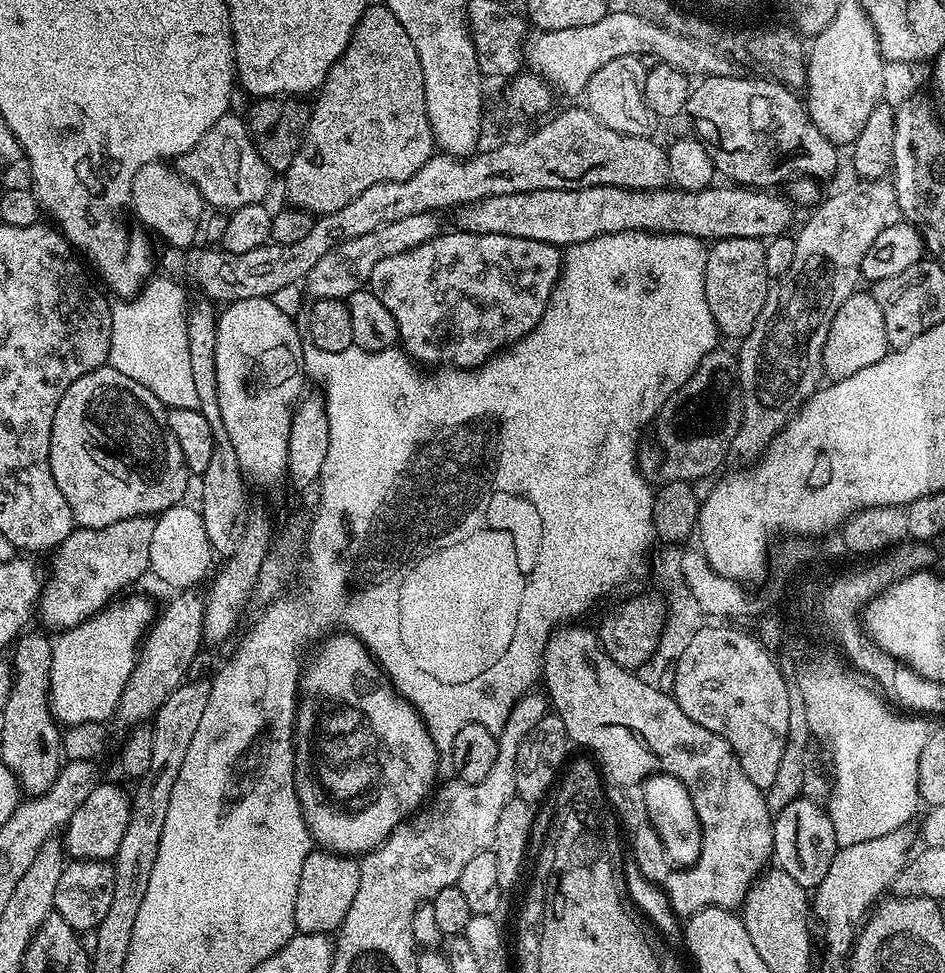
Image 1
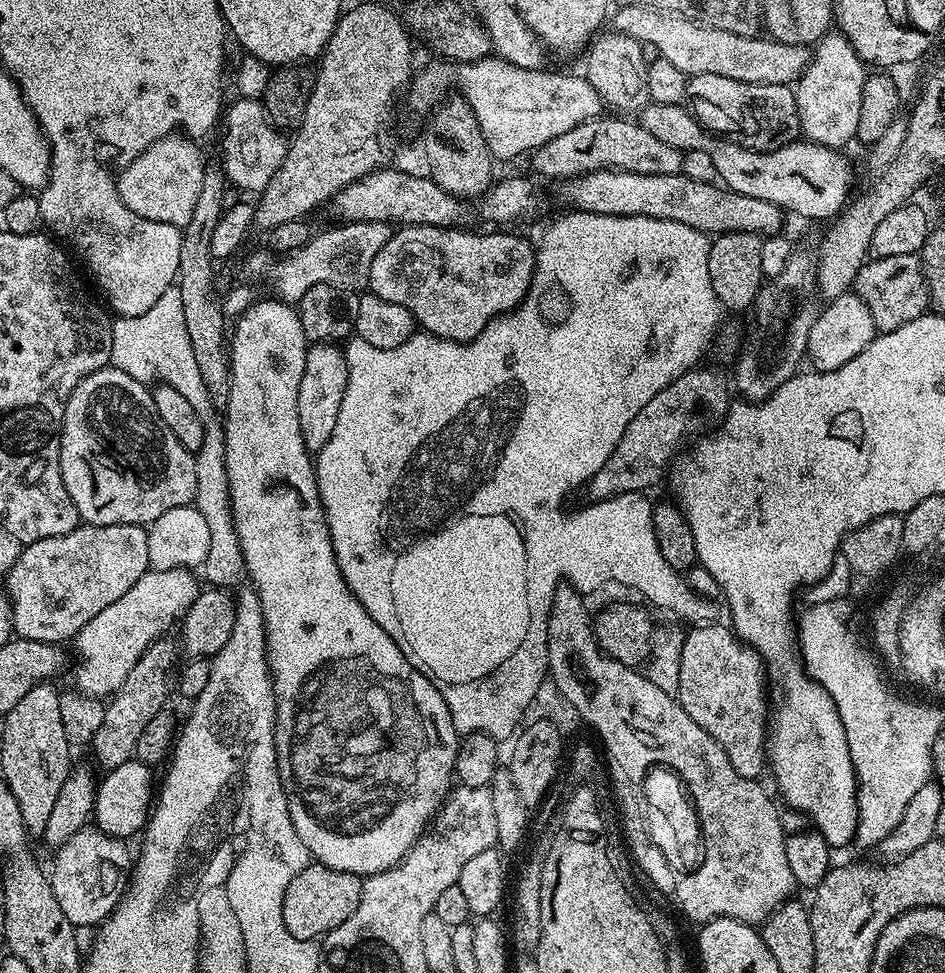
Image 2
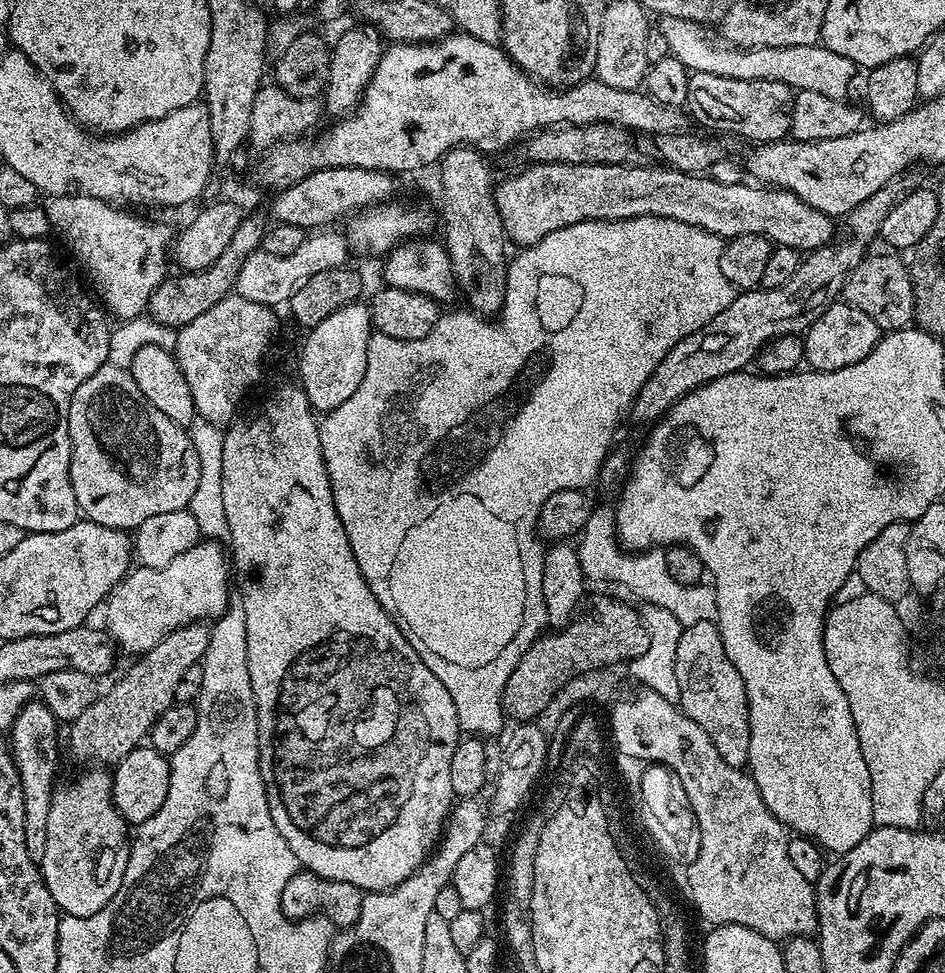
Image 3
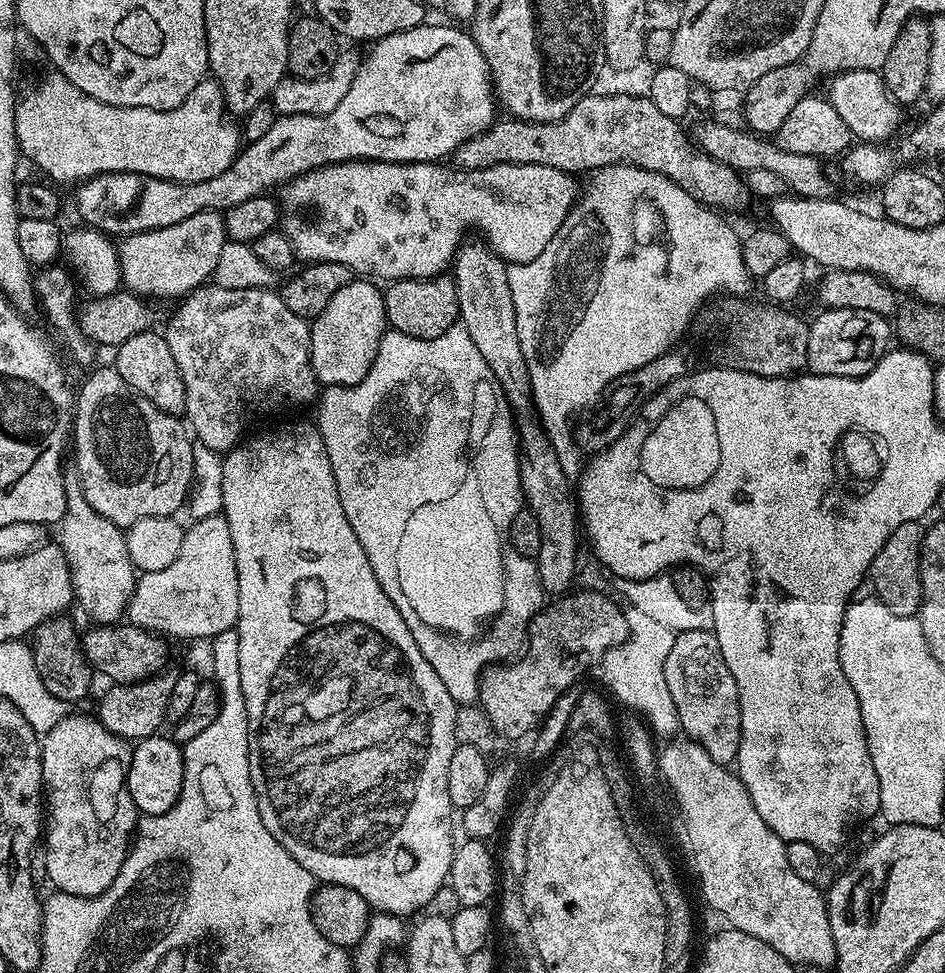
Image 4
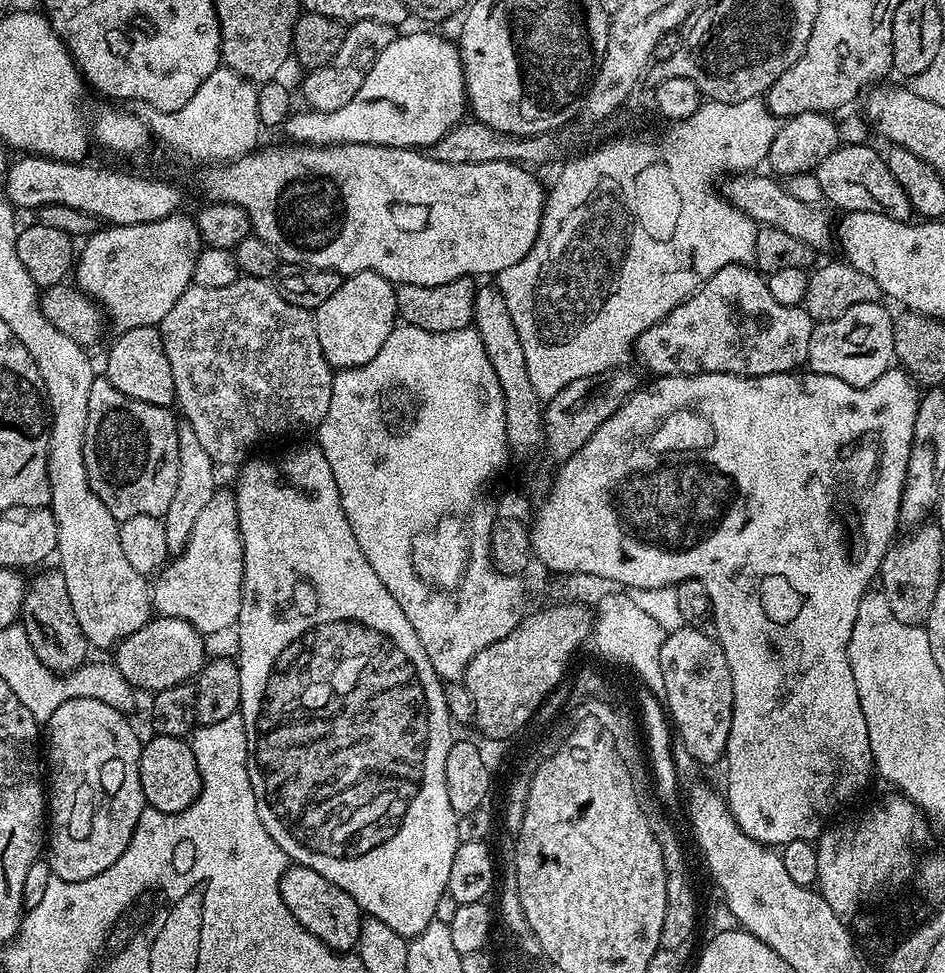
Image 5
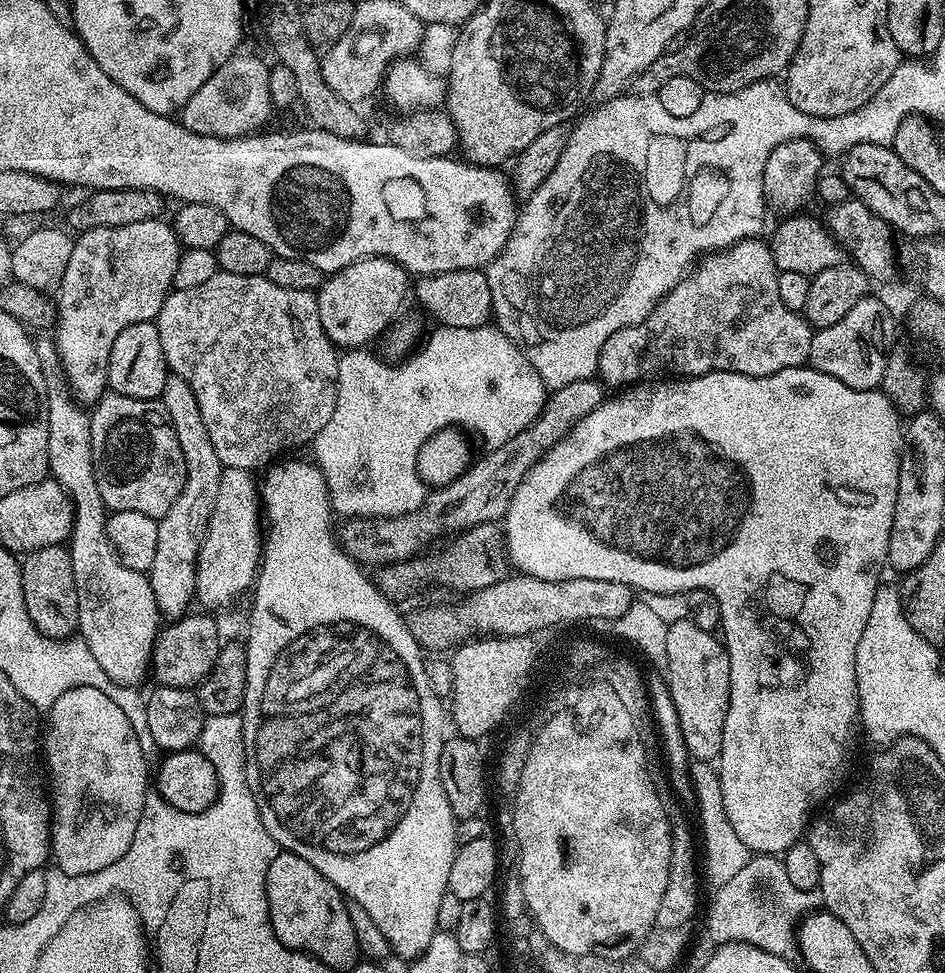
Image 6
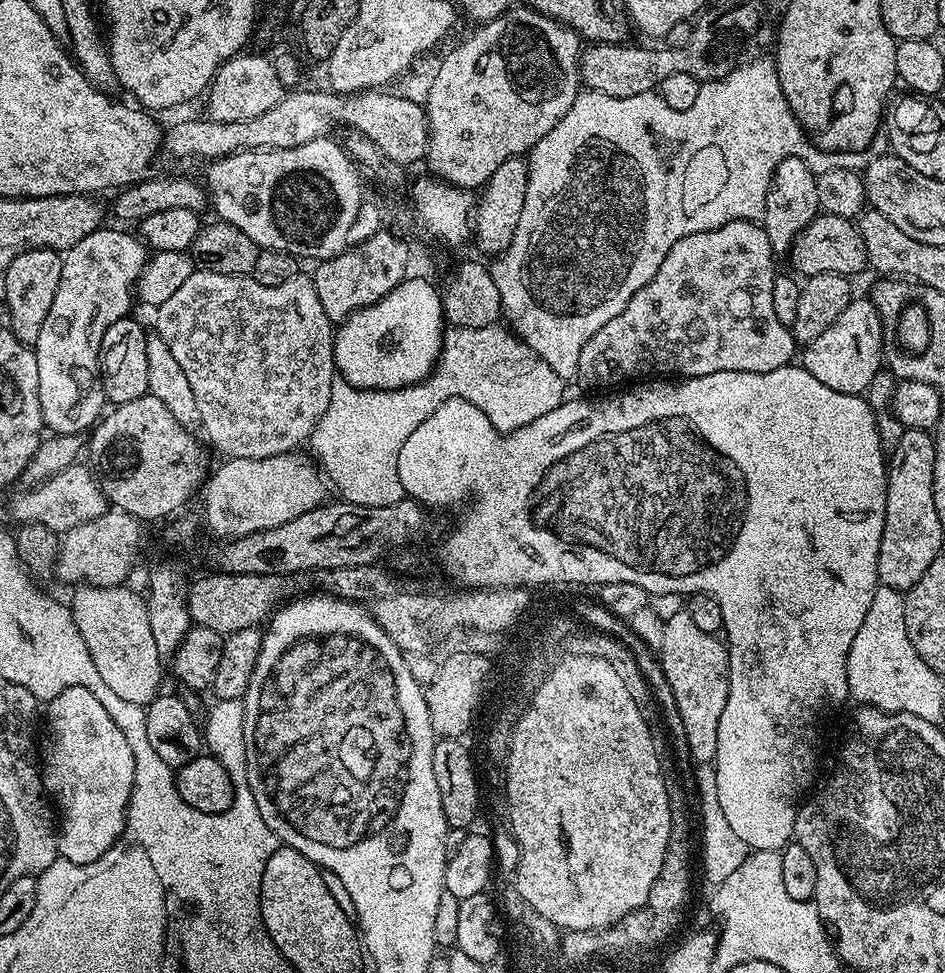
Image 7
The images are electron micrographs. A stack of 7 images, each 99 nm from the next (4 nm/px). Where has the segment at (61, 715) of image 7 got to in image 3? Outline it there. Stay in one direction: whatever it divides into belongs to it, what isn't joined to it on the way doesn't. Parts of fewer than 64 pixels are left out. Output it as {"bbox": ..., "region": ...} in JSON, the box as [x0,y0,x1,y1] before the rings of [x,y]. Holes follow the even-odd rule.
{"bbox":[38,772,130,916],"region":[[[94,772],[84,777],[77,788],[72,788],[69,792],[60,791],[52,793],[50,818],[46,824],[46,850],[43,858],[38,861],[38,867],[44,885],[50,890],[56,907],[63,915],[93,916],[121,895],[128,865],[130,828],[112,803],[112,789],[107,775]]]}

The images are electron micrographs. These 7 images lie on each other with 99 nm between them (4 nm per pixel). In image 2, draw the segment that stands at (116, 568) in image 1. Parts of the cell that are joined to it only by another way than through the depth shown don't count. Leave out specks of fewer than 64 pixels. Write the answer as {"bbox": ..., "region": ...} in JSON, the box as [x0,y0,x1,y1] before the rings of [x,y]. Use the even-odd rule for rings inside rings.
{"bbox":[6,523,149,644],"region":[[[81,523],[70,534],[62,534],[54,538],[42,538],[38,542],[21,547],[20,557],[6,575],[8,589],[6,595],[12,606],[12,622],[14,632],[22,639],[57,644],[62,640],[71,641],[77,632],[90,622],[110,602],[118,602],[138,578],[149,571],[148,562],[148,529],[143,524],[101,524]]]}

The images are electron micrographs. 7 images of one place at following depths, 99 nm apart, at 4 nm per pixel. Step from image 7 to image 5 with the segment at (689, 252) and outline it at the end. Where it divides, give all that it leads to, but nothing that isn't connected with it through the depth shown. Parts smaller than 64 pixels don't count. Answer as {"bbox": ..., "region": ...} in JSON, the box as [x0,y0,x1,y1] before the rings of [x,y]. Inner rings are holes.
{"bbox":[634,264,814,376],"region":[[[731,264],[687,296],[669,316],[652,324],[634,345],[637,356],[657,376],[695,376],[697,372],[725,372],[731,376],[769,376],[779,372],[796,372],[807,365],[810,334],[814,327],[803,307],[787,308],[770,294],[767,279],[755,267]]]}

